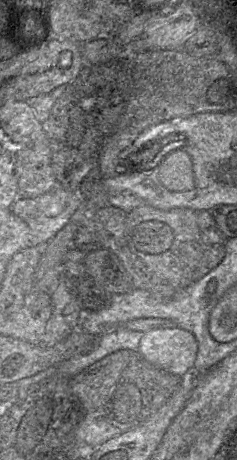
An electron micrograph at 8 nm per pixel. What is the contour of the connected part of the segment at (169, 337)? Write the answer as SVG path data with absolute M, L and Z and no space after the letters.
M158 328L144 333L138 352L154 366L183 376L194 370L198 343L183 328Z

